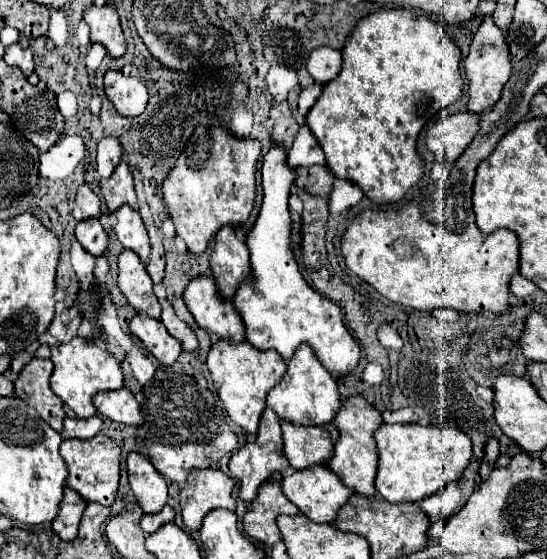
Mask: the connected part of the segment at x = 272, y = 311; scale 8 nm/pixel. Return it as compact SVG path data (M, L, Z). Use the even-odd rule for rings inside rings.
M273 146L265 156L263 156L263 166L261 166L261 174L263 174L263 204L261 210L257 214L257 220L253 224L253 228L249 230L245 244L249 248L249 266L251 266L251 274L247 278L245 284L241 284L233 296L233 304L237 308L237 312L243 318L245 324L245 340L251 342L255 348L259 350L277 350L285 360L289 360L293 356L293 352L297 350L299 344L307 342L313 346L317 358L321 360L321 364L325 364L325 368L329 368L329 372L333 376L347 376L353 372L353 368L359 362L359 344L353 340L353 336L347 332L345 324L343 324L343 316L341 316L341 308L337 304L333 304L331 300L323 298L319 292L315 292L303 278L299 264L295 260L293 254L293 246L291 246L291 214L289 214L289 206L287 206L287 198L291 194L291 186L295 180L295 170L291 170L287 166L287 154L285 148L281 146Z

